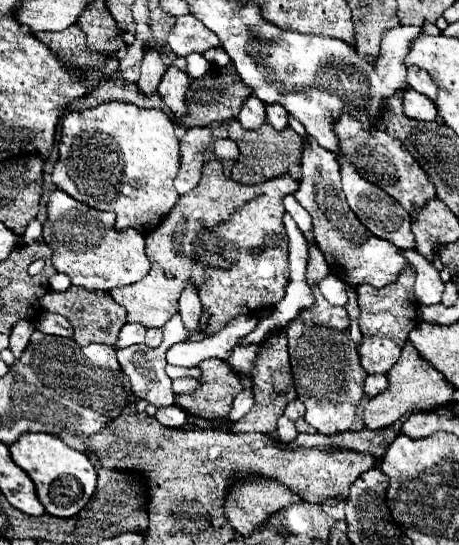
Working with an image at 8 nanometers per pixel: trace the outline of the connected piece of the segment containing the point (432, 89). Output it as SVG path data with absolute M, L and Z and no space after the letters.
M410 66L406 78L408 78L410 88L426 94L430 100L436 100L436 84L434 84L432 78L428 76L428 72L424 72L424 70L418 68L418 66Z

